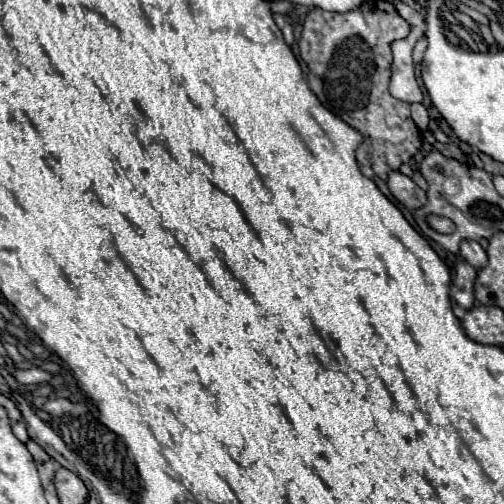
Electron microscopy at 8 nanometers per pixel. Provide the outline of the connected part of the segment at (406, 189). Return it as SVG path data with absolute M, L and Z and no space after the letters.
M395 171L395 173L389 175L387 185L389 185L389 191L393 193L393 197L395 197L401 205L405 205L407 209L419 209L419 207L423 207L425 201L427 201L427 199L425 199L425 193L423 193L409 177L405 177L405 175L399 173L399 171Z

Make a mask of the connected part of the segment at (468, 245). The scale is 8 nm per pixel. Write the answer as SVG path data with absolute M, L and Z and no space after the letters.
M461 241L461 257L477 269L485 267L485 263L487 263L487 255L477 241Z

